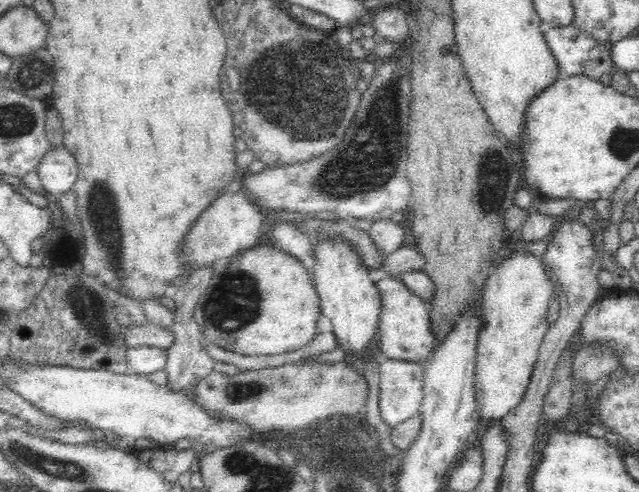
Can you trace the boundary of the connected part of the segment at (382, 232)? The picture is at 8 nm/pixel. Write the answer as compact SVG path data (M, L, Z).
M400 217L380 218L372 222L371 239L375 245L388 255L403 247L405 240L405 222Z

